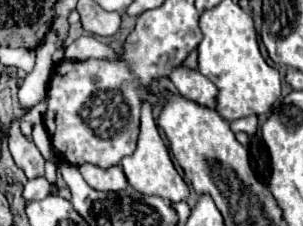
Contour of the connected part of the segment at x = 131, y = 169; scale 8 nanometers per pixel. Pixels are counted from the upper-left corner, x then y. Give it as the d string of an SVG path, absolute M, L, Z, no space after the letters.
M142 100L142 126L140 126L140 138L138 138L138 148L132 156L126 156L122 158L122 170L126 174L126 180L128 184L144 194L144 196L160 196L168 202L180 202L180 200L186 200L188 198L188 186L186 182L182 180L182 176L176 172L170 156L168 156L168 148L164 144L164 140L160 138L158 134L158 128L156 128L156 122L152 118L152 104Z

